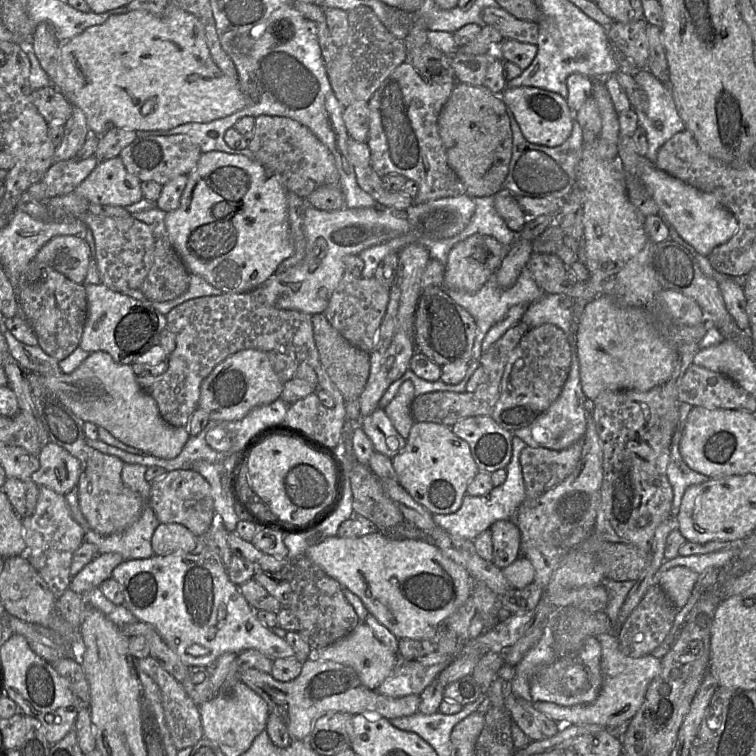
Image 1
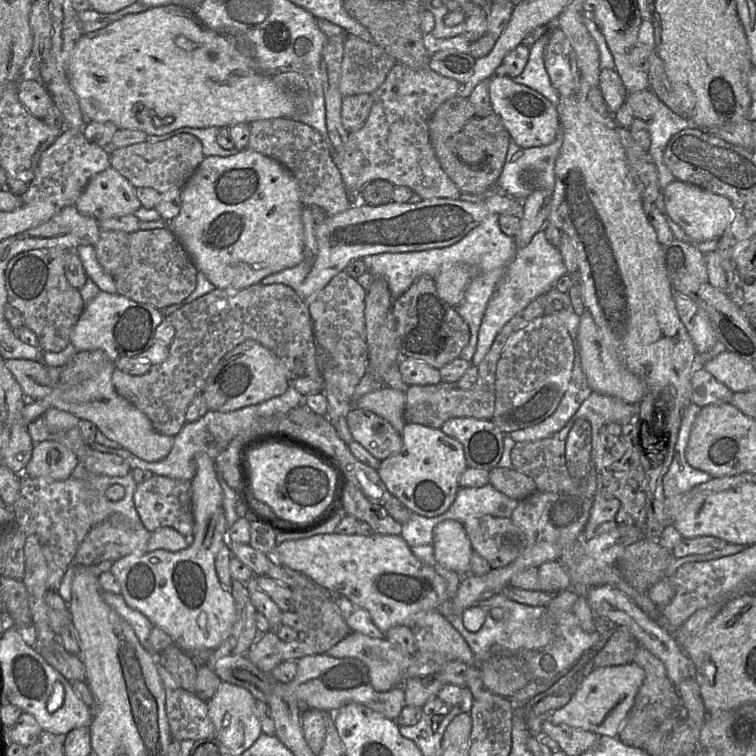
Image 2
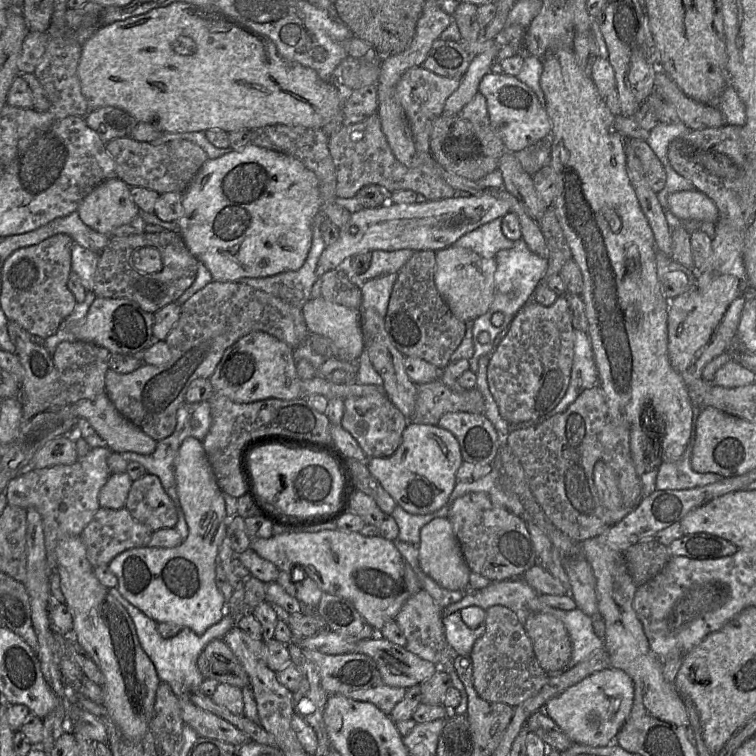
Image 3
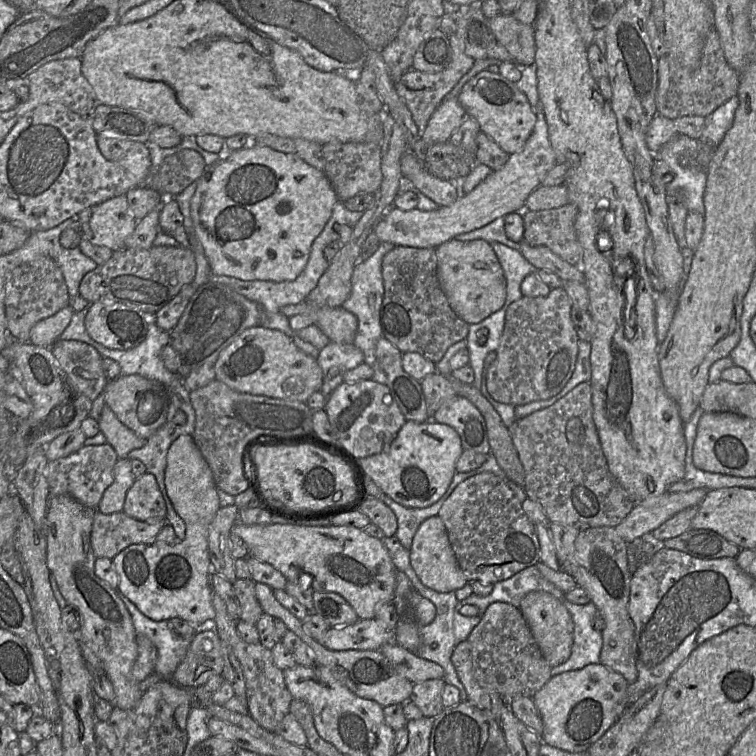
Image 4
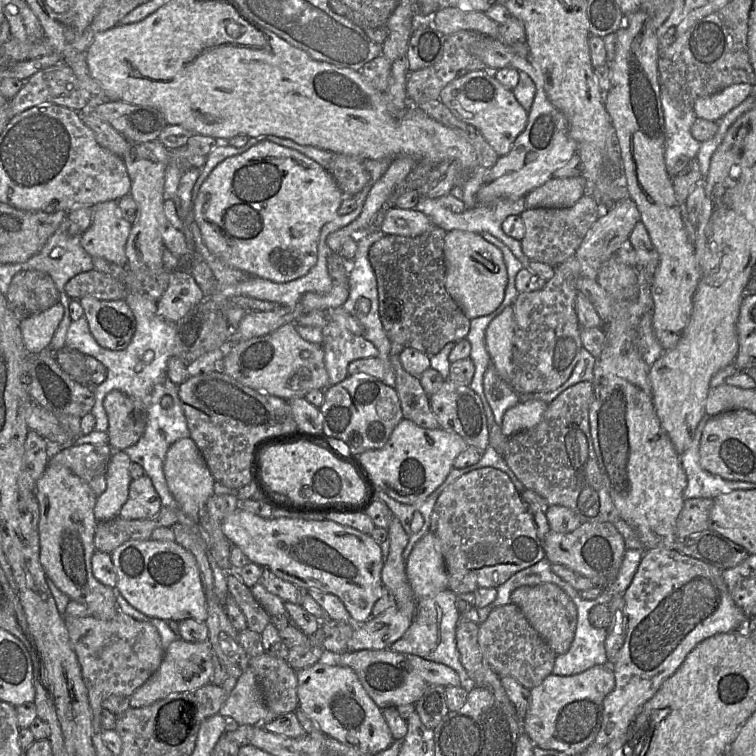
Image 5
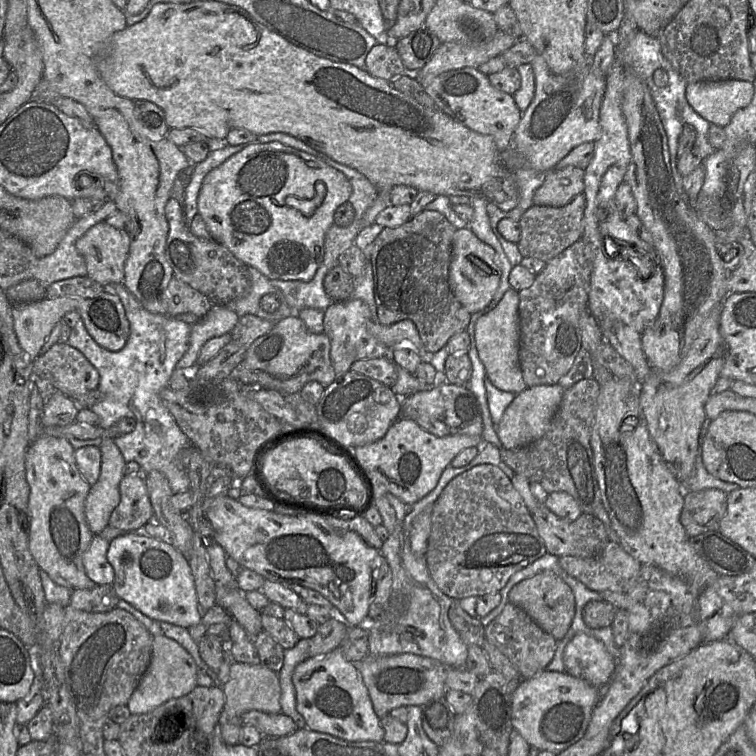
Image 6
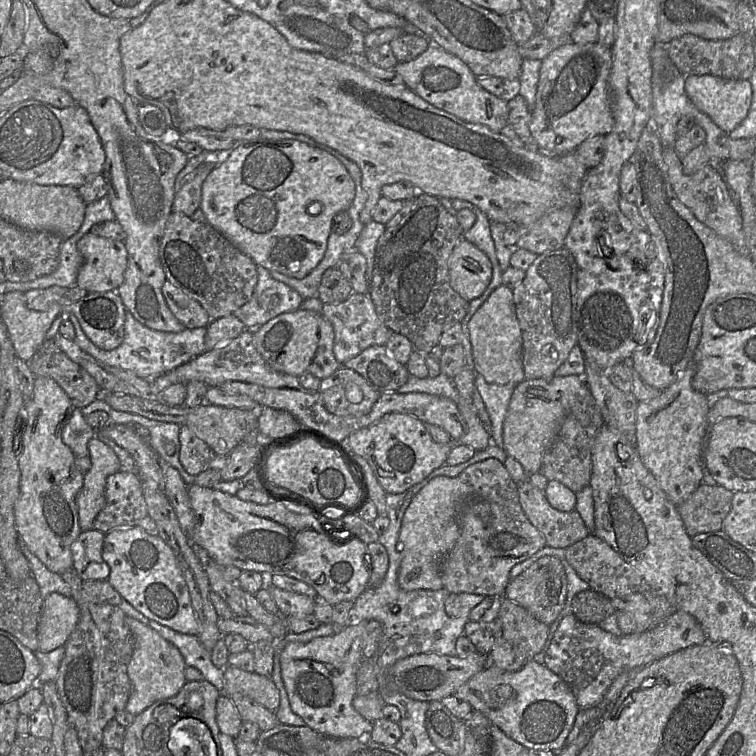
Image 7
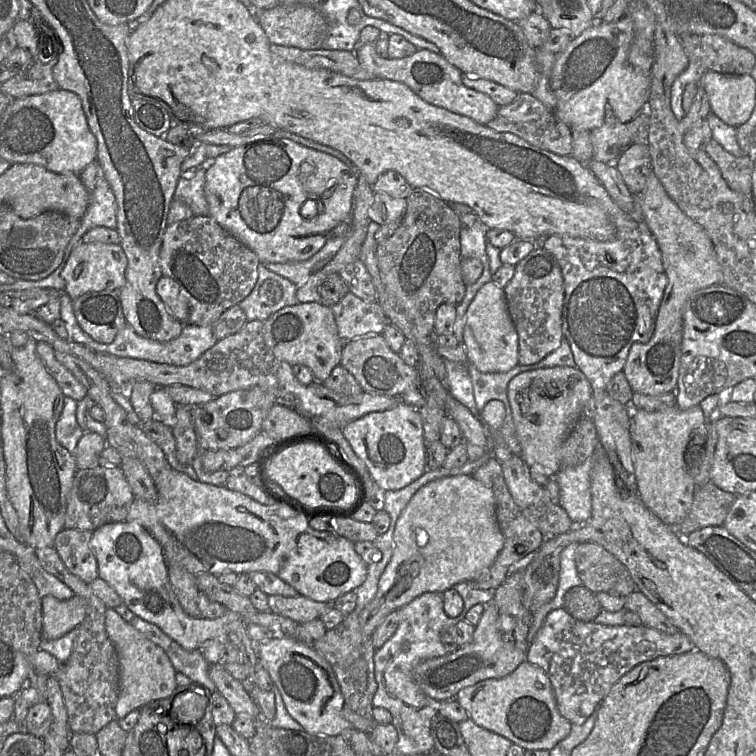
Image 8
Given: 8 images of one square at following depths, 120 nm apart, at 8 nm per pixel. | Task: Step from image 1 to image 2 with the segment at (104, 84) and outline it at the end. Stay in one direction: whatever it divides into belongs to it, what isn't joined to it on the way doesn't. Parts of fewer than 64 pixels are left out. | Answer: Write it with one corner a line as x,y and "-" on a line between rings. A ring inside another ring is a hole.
176,5
160,6
148,9
142,13
128,14
100,30
83,34
77,41
72,52
67,68
67,77
70,87
77,97
81,113
86,121
99,123
112,122
118,129
140,130
147,135
161,136
182,127
229,128
239,123
251,124
257,120
296,118
300,114
300,110
295,101
269,74
261,70
248,54
243,54
238,50
237,41
232,36
208,29
199,21
193,10

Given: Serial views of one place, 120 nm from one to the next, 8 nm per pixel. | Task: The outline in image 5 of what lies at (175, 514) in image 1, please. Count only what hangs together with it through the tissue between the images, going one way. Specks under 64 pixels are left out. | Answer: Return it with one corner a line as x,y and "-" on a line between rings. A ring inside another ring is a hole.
143,475
131,480
128,498
121,507
118,517
124,520
149,519
155,517
161,507
160,497
155,491
151,479

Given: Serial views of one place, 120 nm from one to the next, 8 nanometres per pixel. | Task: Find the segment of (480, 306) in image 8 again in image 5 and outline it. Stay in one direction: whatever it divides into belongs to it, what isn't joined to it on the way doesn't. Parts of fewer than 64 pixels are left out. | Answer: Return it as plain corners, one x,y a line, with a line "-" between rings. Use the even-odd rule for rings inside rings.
511,305
490,322
485,332
485,344
491,364
500,379
507,384
513,379
513,338
514,313

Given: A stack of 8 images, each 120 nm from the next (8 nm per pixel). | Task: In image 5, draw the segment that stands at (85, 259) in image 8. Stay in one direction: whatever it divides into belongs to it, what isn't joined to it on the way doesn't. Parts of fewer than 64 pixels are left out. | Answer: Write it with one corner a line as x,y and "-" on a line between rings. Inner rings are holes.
106,201
92,209
92,224
81,235
81,246
91,257
126,267
126,243
132,224
121,214
118,201

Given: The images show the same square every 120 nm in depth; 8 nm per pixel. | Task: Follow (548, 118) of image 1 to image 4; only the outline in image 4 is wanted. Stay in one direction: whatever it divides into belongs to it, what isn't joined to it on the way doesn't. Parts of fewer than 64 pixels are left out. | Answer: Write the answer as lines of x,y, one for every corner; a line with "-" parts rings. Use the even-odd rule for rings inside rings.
485,69
471,78
457,96
466,115
473,117
479,124
480,131
491,138
509,155
520,151
531,135
536,123
535,109
516,84
499,73

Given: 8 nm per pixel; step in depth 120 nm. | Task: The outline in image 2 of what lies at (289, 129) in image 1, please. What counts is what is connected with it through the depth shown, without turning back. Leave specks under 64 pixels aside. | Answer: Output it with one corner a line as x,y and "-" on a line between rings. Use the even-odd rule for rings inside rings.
289,118
257,120
250,124
248,148
276,160
294,176
304,206
319,206
329,216
350,207
347,190
329,148
312,127

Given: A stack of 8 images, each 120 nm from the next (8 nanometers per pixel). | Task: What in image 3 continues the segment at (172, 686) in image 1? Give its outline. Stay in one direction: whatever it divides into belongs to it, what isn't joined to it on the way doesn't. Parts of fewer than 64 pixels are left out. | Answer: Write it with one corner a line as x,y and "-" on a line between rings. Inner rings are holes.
179,700
183,723
195,730
199,737
217,739
239,747
249,737
222,718
205,711
190,700

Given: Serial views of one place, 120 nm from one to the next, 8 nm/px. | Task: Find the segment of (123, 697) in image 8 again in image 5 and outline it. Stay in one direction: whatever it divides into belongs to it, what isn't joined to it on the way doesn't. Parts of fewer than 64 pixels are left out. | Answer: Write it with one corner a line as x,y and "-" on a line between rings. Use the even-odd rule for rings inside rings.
182,639
173,641
164,651
157,671
129,697
131,708
141,708
166,698
173,693
194,691
211,683
214,673
213,650
209,640
190,643

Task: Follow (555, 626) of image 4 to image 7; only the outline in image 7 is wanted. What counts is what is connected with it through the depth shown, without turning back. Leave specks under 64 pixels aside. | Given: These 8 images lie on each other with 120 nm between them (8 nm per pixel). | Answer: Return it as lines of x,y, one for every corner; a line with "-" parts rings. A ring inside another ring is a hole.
543,556
516,578
510,580
503,597
519,604
536,619
549,626
562,611
566,594
567,578
561,560
555,556

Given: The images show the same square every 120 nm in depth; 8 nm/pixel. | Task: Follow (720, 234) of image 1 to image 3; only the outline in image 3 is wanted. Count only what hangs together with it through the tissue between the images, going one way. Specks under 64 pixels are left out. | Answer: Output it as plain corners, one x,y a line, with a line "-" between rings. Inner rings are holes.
698,190
671,193
668,196
670,212
681,220
695,219
716,223
718,209
715,203

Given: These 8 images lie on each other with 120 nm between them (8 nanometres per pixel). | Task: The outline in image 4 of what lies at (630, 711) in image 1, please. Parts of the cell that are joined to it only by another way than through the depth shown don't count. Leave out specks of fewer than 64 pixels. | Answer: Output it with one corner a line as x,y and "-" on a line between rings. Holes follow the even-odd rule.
601,663
552,676
532,700
541,714
543,743
573,753
587,751
627,707
627,680

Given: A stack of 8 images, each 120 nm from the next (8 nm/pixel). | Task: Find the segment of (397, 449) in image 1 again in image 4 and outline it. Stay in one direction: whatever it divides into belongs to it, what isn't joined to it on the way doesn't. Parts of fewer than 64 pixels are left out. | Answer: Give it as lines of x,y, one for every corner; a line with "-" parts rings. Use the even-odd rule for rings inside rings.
373,380
343,382
326,398
324,411
340,445
358,461
385,451
406,422
387,385

